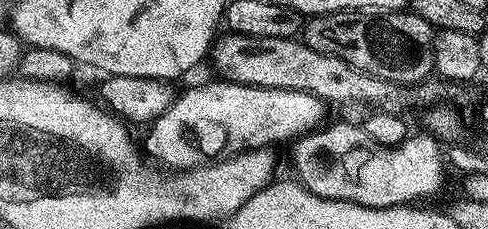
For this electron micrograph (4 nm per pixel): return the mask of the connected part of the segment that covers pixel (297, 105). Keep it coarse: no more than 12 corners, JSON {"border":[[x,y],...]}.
{"border":[[213,79],[149,125],[147,151],[189,169],[297,141],[328,111],[300,90]]}

